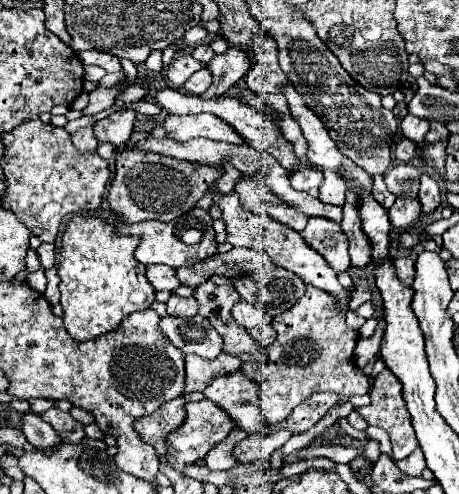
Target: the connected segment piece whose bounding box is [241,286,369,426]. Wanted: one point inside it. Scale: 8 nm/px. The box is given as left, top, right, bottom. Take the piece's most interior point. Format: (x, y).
(313, 351)

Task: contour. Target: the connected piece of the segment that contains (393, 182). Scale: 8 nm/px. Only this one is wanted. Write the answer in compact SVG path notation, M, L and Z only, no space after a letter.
M397 164L385 172L385 184L395 196L417 196L417 168L411 164Z

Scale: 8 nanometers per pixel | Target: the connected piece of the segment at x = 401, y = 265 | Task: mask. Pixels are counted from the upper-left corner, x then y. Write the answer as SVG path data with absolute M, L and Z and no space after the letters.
M397 258L393 260L393 266L397 268L397 278L403 284L413 284L413 276L415 276L415 262L411 258Z

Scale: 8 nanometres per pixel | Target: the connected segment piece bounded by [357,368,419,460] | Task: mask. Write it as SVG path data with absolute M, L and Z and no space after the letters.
M387 368L375 378L373 382L373 388L371 388L371 404L365 406L365 408L359 408L357 412L373 426L379 426L383 428L389 438L391 438L391 444L393 444L393 458L395 460L403 460L407 458L419 444L417 444L417 438L415 438L415 432L413 432L413 424L411 424L411 416L409 416L409 410L405 408L405 400L401 396L401 382L397 380L397 376L393 376L393 372L389 372Z

